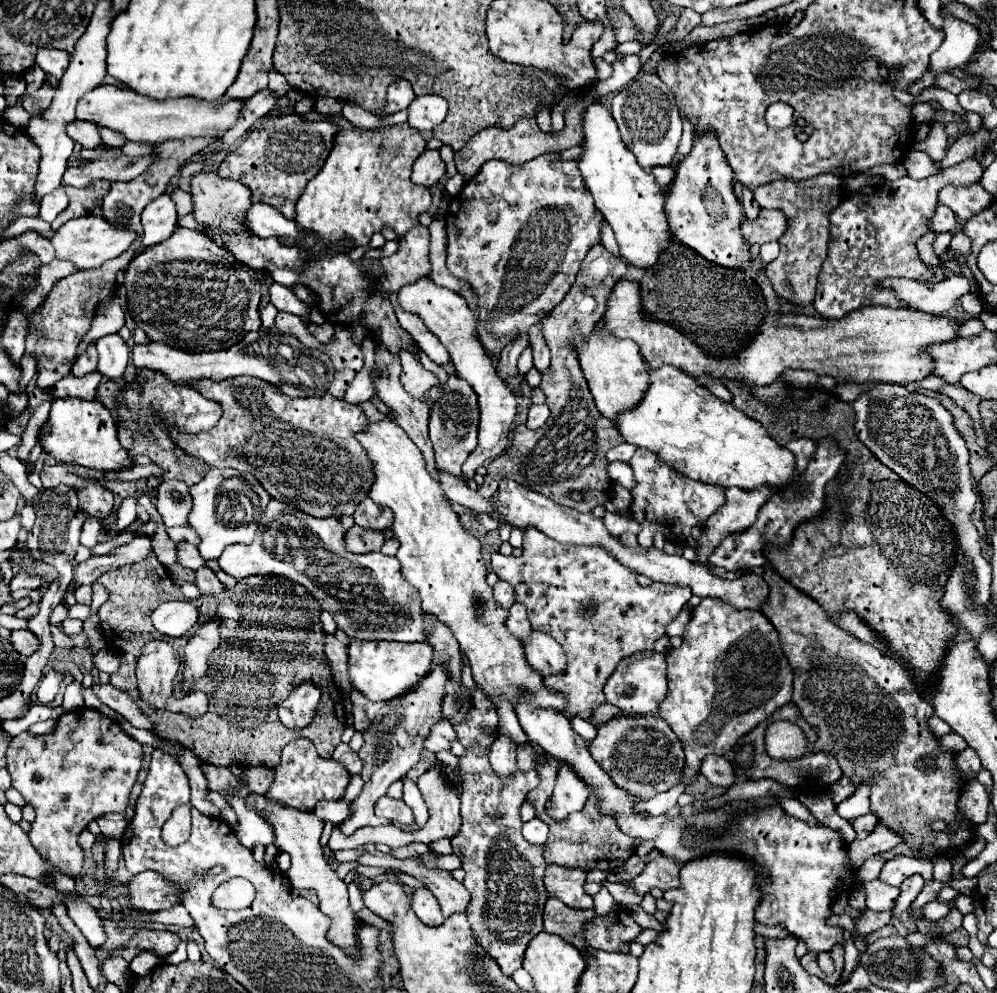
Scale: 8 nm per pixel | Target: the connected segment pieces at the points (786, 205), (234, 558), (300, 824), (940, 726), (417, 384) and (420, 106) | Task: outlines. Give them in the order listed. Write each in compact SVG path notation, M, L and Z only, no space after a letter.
M822 174L810 180L784 178L756 188L754 198L762 208L778 208L788 218L788 230L780 238L780 254L766 266L766 274L772 282L776 296L794 306L812 304L818 272L828 252L828 236L830 236L828 216L842 200L840 178L830 174Z
M270 500L266 508L266 516L258 526L258 534L252 544L234 544L222 552L218 558L220 570L234 578L246 576L272 576L282 574L292 582L302 584L318 602L320 606L334 616L338 630L346 632L350 638L356 640L386 640L386 642L426 642L430 636L430 628L424 624L424 610L418 600L418 592L402 578L398 558L384 556L382 552L368 552L368 554L354 554L348 552L344 544L344 528L338 518L314 518L290 504Z
M250 794L246 798L248 802L248 808L252 812L258 812L260 816L264 816L270 826L274 828L274 834L276 834L276 844L280 850L288 852L292 856L292 866L290 870L286 872L292 886L296 890L304 890L304 888L312 888L316 894L318 894L318 908L332 920L330 924L330 930L328 930L328 940L342 948L350 958L360 958L360 950L358 950L358 920L350 908L350 902L348 902L348 890L346 890L346 882L342 882L336 872L330 868L328 860L324 858L324 852L322 852L322 846L320 846L320 834L322 834L322 828L324 828L324 820L320 820L316 814L312 812L298 812L294 808L288 808L288 806L280 806L276 802L270 802L266 800L264 796L260 794Z
M934 714L934 718L928 720L928 724L930 724L930 732L934 732L936 736L942 736L942 734L950 732L950 726L942 718L938 718L936 714Z
M408 344L402 346L400 350L400 364L402 364L402 376L400 382L406 388L406 392L412 398L426 400L426 392L434 386L440 386L438 376L428 372L412 354L412 348Z
M428 94L428 96L420 96L416 100L412 100L412 104L408 106L408 124L410 128L416 130L432 130L434 126L438 126L444 116L446 116L448 104L444 98L436 96L436 94Z

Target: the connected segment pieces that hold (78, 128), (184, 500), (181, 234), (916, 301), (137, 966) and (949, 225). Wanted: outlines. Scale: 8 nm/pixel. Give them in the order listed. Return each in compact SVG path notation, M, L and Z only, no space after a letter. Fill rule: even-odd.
M76 120L76 122L68 124L66 130L68 130L68 136L70 136L74 142L78 142L82 148L98 148L98 146L104 144L102 138L100 138L100 132L98 132L98 128L96 128L96 124Z
M162 480L156 490L156 498L156 508L166 528L186 526L186 518L192 508L192 496L182 480Z
M176 228L176 232L172 234L170 240L166 240L166 242L162 242L162 244L158 244L158 246L146 248L146 252L138 254L138 256L130 262L130 266L126 268L126 282L124 282L124 286L126 286L126 290L128 290L128 312L130 312L132 320L136 322L136 326L142 328L142 330L148 334L150 340L168 342L172 348L182 348L182 350L188 350L188 352L214 352L214 350L218 350L218 348L230 348L230 346L238 344L248 332L258 330L258 328L262 326L262 322L260 322L260 310L258 310L262 294L260 294L260 282L256 280L254 270L252 270L252 268L246 268L244 264L238 264L238 262L234 260L234 256L230 256L224 248L220 248L220 246L214 244L208 236L204 236L202 232L196 232L196 230ZM174 262L202 262L202 266L188 266L188 268L182 266L182 268L180 268L180 266L174 266ZM244 272L246 272L246 288L236 288L236 278L238 278L238 286L240 286L240 280L244 280ZM230 276L232 276L232 288L226 288L226 280L228 280Z
M950 276L942 282L918 282L906 278L880 280L880 288L890 288L908 310L928 312L934 316L950 310L964 294L970 292L970 282L960 276Z
M140 952L132 962L130 962L130 970L136 976L146 976L146 972L152 972L154 966L160 962L158 956L150 954L150 952Z
M938 204L938 208L934 210L934 216L932 216L930 222L928 222L928 228L930 228L932 232L936 232L936 234L940 234L940 232L950 232L950 230L954 228L954 222L956 222L954 212L952 212L948 206Z

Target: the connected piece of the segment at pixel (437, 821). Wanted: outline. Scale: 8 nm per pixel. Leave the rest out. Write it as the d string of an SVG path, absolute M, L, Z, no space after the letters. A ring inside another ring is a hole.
M440 764L424 772L416 784L428 804L430 820L426 826L410 838L410 842L432 844L440 838L454 838L460 828L460 788L454 782L448 782Z

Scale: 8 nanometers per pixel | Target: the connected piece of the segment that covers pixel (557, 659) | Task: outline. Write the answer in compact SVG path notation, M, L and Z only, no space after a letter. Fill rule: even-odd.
M532 630L532 634L524 640L524 654L528 664L542 676L558 674L566 668L566 654L562 646L544 632Z

